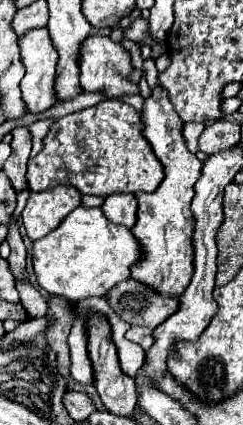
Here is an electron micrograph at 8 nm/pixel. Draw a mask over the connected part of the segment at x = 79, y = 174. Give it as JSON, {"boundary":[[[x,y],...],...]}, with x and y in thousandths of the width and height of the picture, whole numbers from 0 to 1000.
{"boundary":[[[420,233],[387,252],[239,280],[173,336],[173,355],[115,379],[123,449],[296,435],[337,459],[444,464],[461,454],[626,454],[675,421],[667,384],[584,318],[568,261],[494,233]]]}

